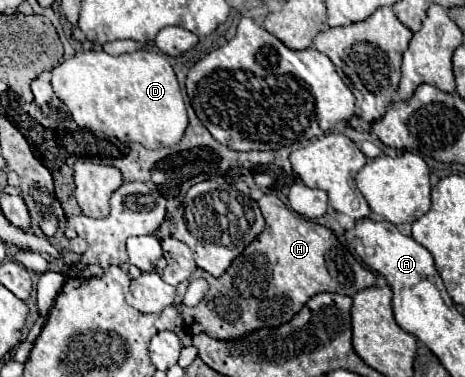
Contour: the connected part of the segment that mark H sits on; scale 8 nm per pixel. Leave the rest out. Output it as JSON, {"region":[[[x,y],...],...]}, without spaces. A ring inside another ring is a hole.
{"region":[[[275,194],[263,196],[257,204],[267,220],[269,234],[259,234],[219,278],[213,278],[205,270],[197,268],[193,276],[205,278],[209,282],[209,292],[195,308],[181,306],[181,296],[187,290],[187,280],[177,286],[175,304],[179,306],[185,326],[191,334],[205,332],[211,338],[235,340],[247,336],[257,328],[275,328],[287,324],[295,314],[299,314],[309,298],[319,292],[339,292],[353,296],[353,290],[343,286],[337,278],[327,278],[329,270],[325,252],[347,250],[327,226],[315,224],[295,214],[295,210],[289,210]]]}

